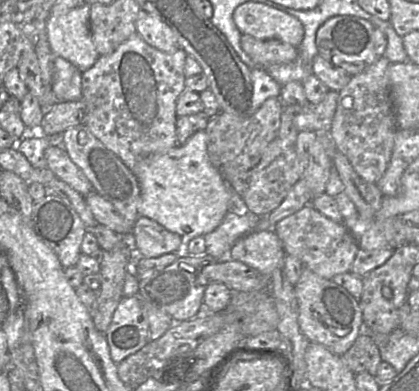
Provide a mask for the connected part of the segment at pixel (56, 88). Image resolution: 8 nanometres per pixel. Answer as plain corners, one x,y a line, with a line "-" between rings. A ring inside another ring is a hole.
55,57
51,89
56,103
74,102
81,99
82,73
69,61

